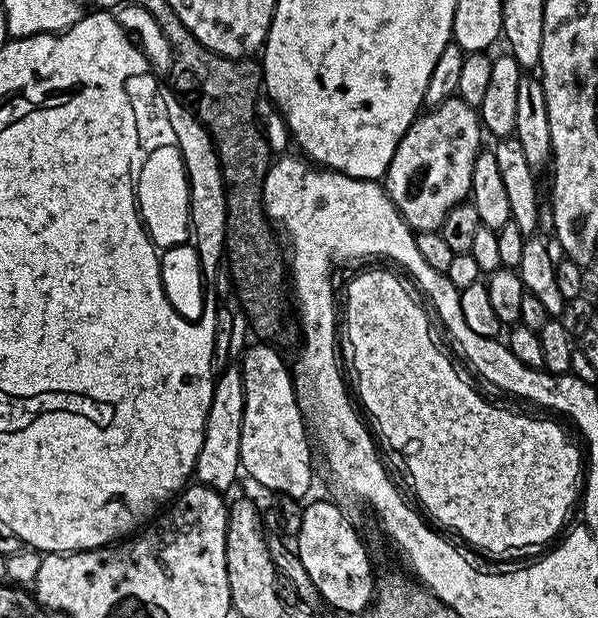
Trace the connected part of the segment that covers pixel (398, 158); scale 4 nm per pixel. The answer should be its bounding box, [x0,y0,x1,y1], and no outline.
[384,97,484,231]

